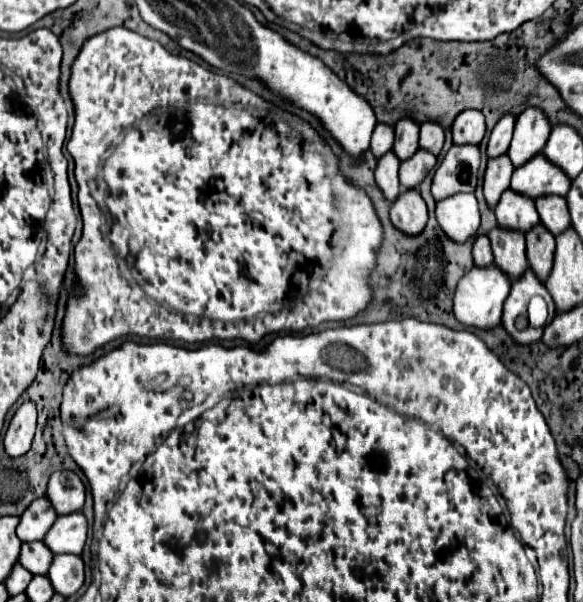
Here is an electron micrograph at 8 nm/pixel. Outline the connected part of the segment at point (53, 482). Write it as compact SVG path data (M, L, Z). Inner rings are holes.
M59 470L51 474L47 498L51 500L57 514L79 512L85 502L85 484L71 470Z

